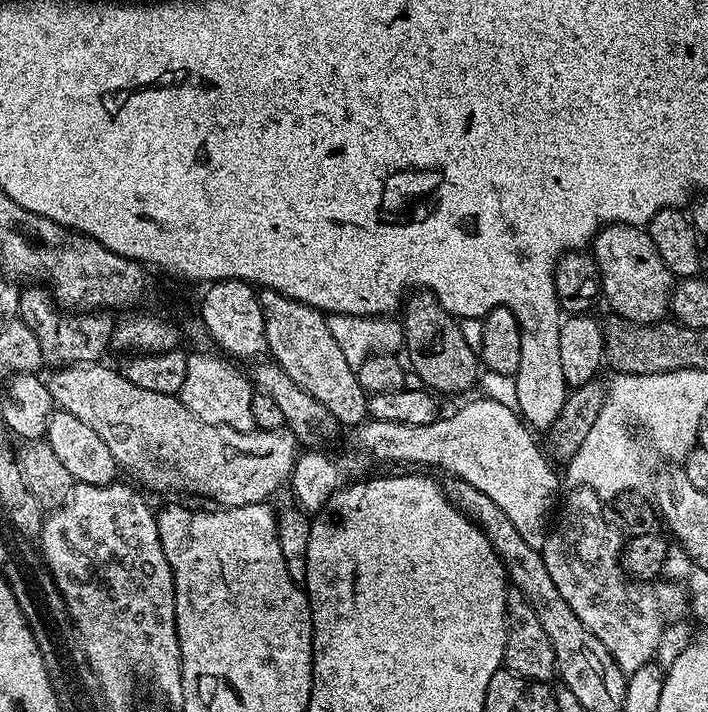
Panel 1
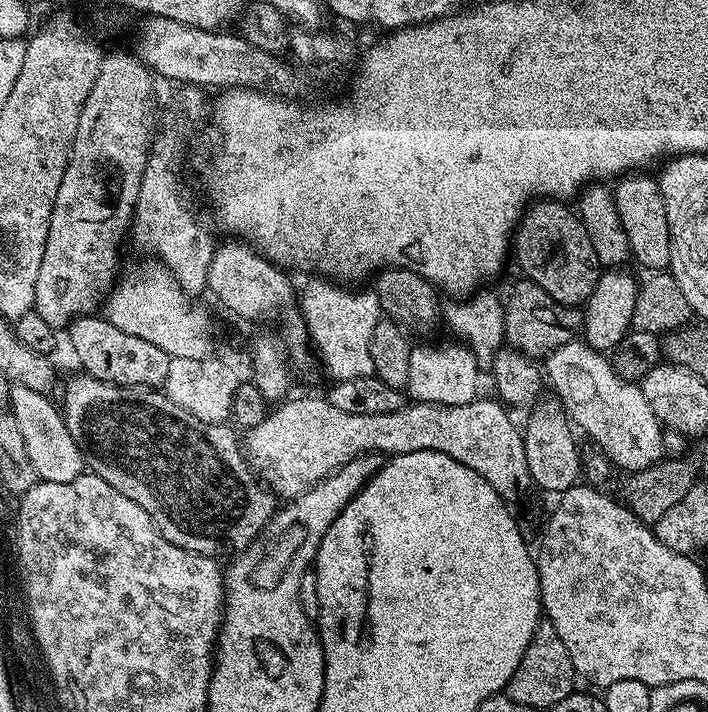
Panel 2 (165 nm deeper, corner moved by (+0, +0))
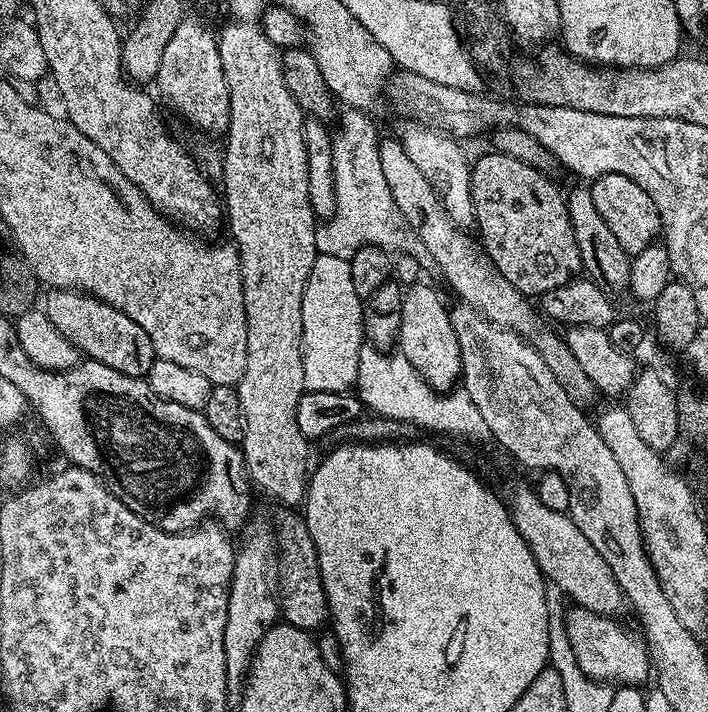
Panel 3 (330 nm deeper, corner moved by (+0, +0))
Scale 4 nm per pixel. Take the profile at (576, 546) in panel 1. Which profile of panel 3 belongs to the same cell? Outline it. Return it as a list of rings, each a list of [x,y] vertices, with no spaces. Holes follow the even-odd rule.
[[[572,606],[565,611],[564,629],[570,638],[570,646],[574,650],[574,658],[578,662],[578,666],[587,674],[591,680],[601,682],[611,682],[616,686],[640,686],[643,680],[649,679],[650,673],[653,671],[651,659],[648,655],[648,645],[643,635],[631,632],[628,628],[623,628],[619,624],[619,619],[611,616],[600,616],[596,612],[591,612],[579,606]]]

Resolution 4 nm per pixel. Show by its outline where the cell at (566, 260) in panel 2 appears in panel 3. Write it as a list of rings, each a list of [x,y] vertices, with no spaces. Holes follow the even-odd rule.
[[[495,150],[489,153],[490,154],[480,157],[477,161],[474,160],[471,165],[471,196],[472,201],[475,204],[475,223],[480,232],[481,237],[479,236],[479,239],[481,247],[484,248],[491,261],[494,262],[495,268],[512,286],[514,286],[515,289],[518,289],[519,292],[529,298],[539,297],[539,295],[545,293],[546,290],[557,289],[558,286],[564,286],[568,284],[569,281],[577,279],[583,271],[581,266],[581,254],[578,249],[578,242],[576,242],[574,237],[573,227],[570,224],[567,199],[565,198],[563,191],[561,190],[560,192],[557,186],[546,177],[548,175],[546,175],[541,169],[531,167],[520,159],[516,159],[513,156],[504,153],[499,153]]]

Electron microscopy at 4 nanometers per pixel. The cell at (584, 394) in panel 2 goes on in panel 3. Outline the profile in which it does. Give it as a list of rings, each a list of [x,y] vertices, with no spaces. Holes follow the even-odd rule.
[[[385,135],[378,146],[378,153],[382,160],[383,176],[386,177],[390,194],[393,195],[402,218],[421,236],[430,250],[431,257],[437,262],[439,275],[442,274],[448,279],[449,286],[461,296],[459,299],[490,322],[509,328],[511,332],[524,337],[548,363],[558,382],[563,384],[573,397],[581,398],[580,396],[586,395],[587,392],[591,393],[592,382],[583,373],[582,366],[578,364],[574,354],[570,354],[568,345],[559,335],[555,336],[550,329],[544,328],[545,317],[537,311],[529,297],[515,289],[499,273],[484,248],[475,239],[472,241],[470,237],[460,233],[463,231],[453,224],[444,211],[437,188],[429,182],[426,174],[422,174],[422,170],[418,170],[414,162],[410,162],[410,154],[406,154],[399,139],[395,135]]]

